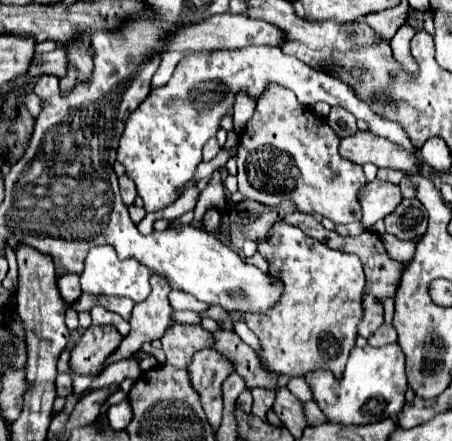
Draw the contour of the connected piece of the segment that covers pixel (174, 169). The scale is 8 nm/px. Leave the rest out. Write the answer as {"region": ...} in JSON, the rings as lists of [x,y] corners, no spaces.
{"region":[[[247,46],[223,52],[197,52],[185,56],[177,64],[171,80],[165,86],[153,90],[147,100],[143,100],[143,104],[131,112],[119,140],[117,160],[125,166],[125,174],[135,182],[147,212],[161,210],[175,202],[177,192],[185,182],[193,178],[195,168],[201,162],[201,148],[209,138],[215,136],[223,114],[231,112],[233,96],[239,90],[245,90],[249,96],[257,98],[271,82],[293,90],[297,100],[305,106],[313,106],[319,100],[327,102],[329,106],[341,106],[349,110],[357,120],[365,120],[373,134],[415,152],[407,132],[393,120],[375,114],[365,100],[359,100],[359,96],[347,88],[347,84],[335,80],[335,76],[327,72],[307,68],[307,64],[295,60],[295,56],[283,54],[277,46]]]}

